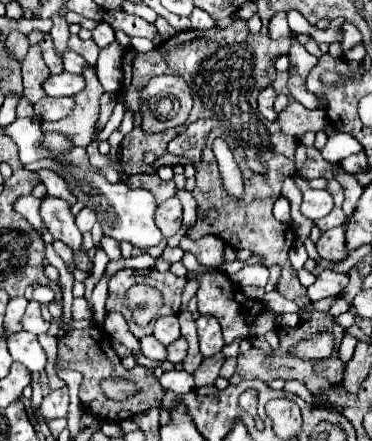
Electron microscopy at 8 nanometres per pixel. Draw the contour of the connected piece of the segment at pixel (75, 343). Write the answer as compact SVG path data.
M87 328L87 330L73 330L71 334L67 334L65 338L59 340L59 362L71 370L77 370L83 374L83 382L81 382L81 402L83 406L95 414L95 416L101 416L101 418L107 418L107 420L115 420L115 422L121 422L125 418L131 418L133 414L139 414L139 412L145 412L153 406L161 408L161 398L163 398L163 388L161 384L157 382L157 378L153 376L153 370L151 368L145 368L145 366L135 366L131 372L141 372L141 396L133 396L133 400L121 400L121 402L115 402L111 398L107 398L101 390L101 382L115 376L115 372L127 372L123 366L121 366L121 360L119 356L115 354L115 350L111 348L111 342L109 342L109 336L105 336L105 332L101 328Z

